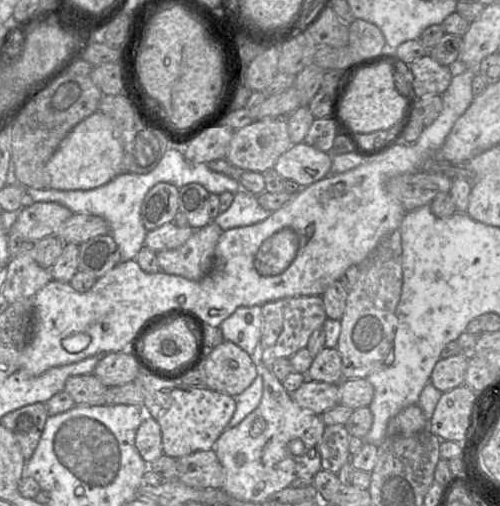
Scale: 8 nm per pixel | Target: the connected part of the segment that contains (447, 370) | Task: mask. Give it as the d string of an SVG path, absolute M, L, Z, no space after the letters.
M459 353L435 364L430 382L442 393L464 384L469 359Z

